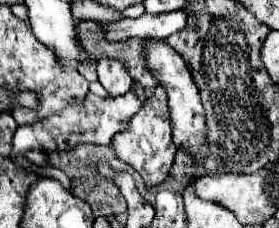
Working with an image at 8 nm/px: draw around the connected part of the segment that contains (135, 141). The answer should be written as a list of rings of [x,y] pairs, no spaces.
[[[163,88],[153,90],[153,94],[147,98],[141,110],[131,118],[129,128],[115,134],[111,146],[123,162],[131,164],[143,176],[147,186],[157,186],[167,178],[177,148],[171,140],[171,116],[169,116],[167,92]]]

